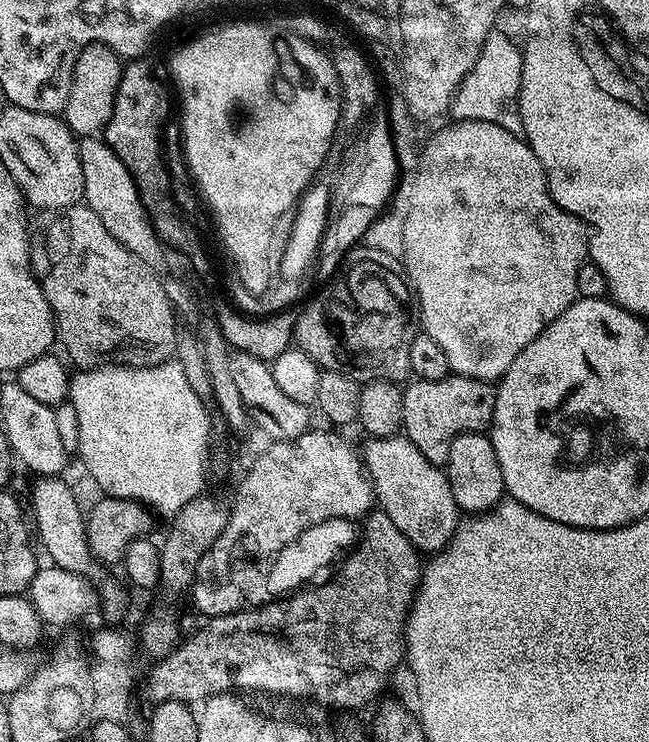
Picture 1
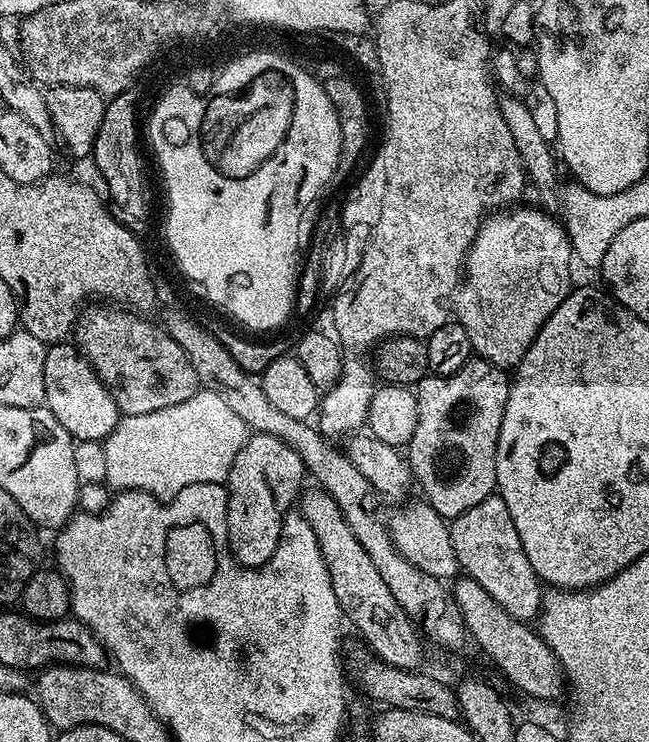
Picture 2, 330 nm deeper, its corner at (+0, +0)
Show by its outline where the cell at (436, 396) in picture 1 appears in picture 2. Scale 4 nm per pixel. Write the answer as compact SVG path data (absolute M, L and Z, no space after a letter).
M473 358L449 376L423 376L415 385L418 402L418 426L414 426L414 438L406 445L406 459L418 488L424 491L423 499L428 505L451 522L461 516L470 506L478 506L497 491L496 451L498 434L502 430L502 414L508 401L510 376L507 371L494 366L488 360Z

